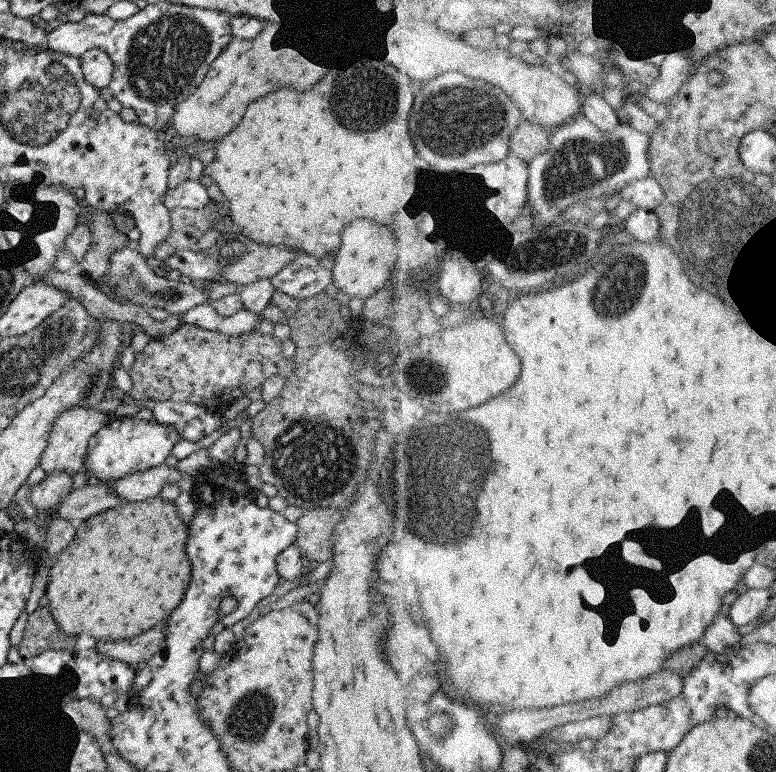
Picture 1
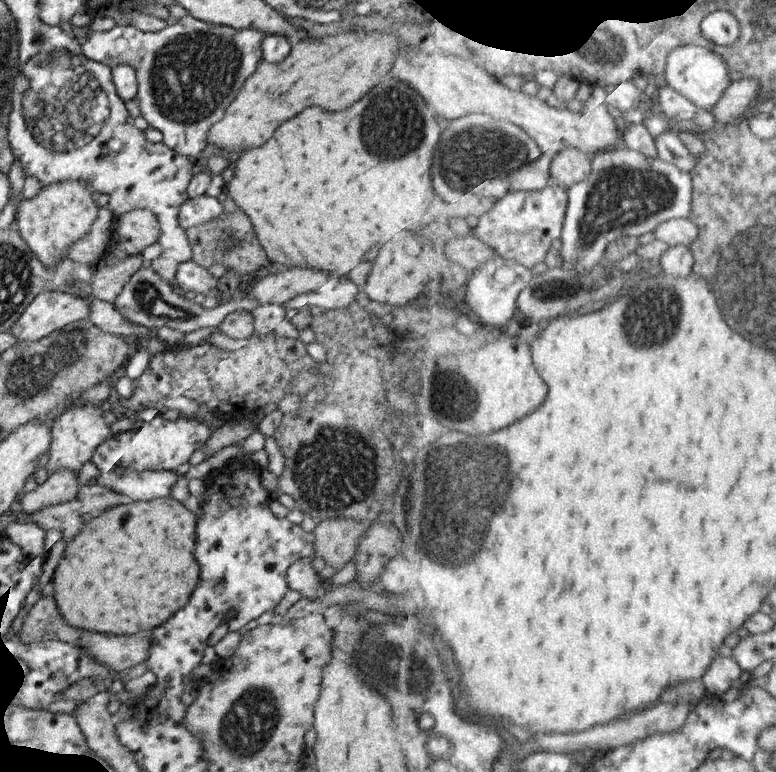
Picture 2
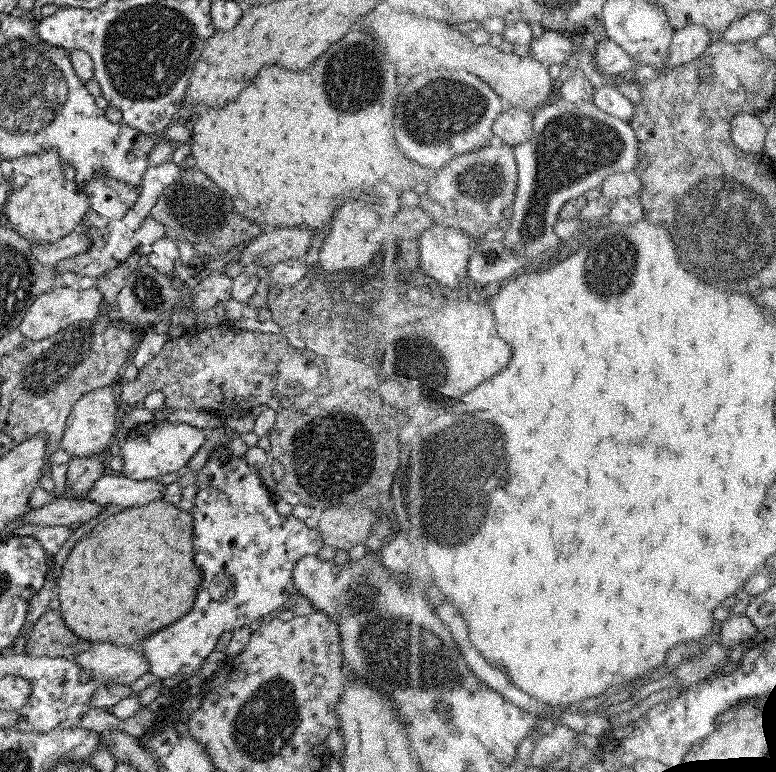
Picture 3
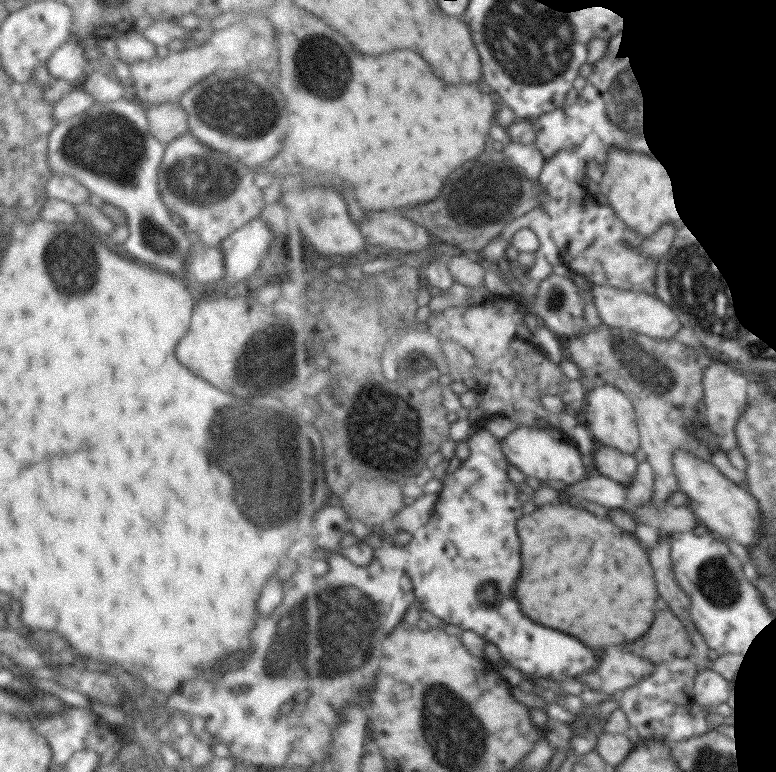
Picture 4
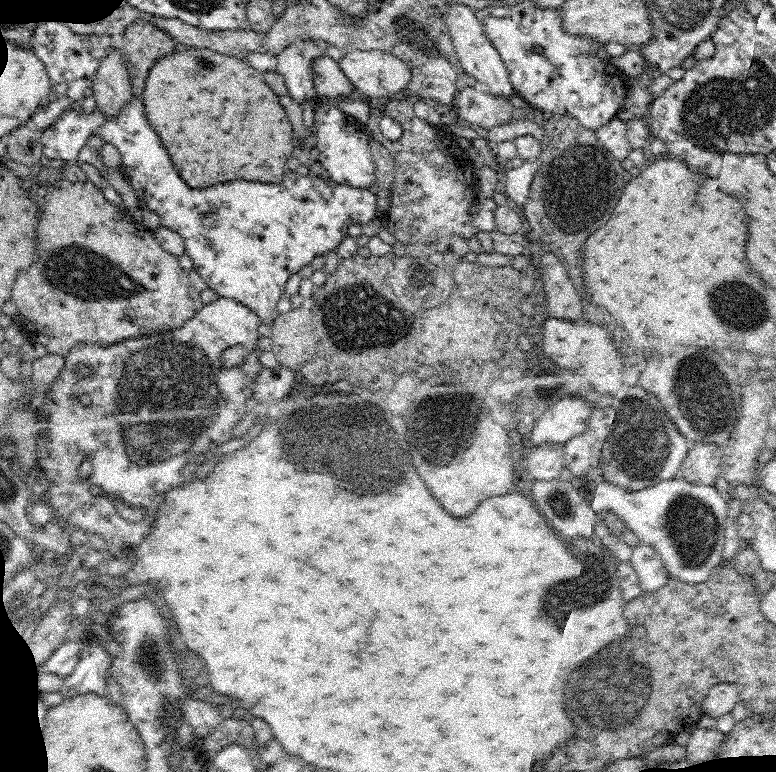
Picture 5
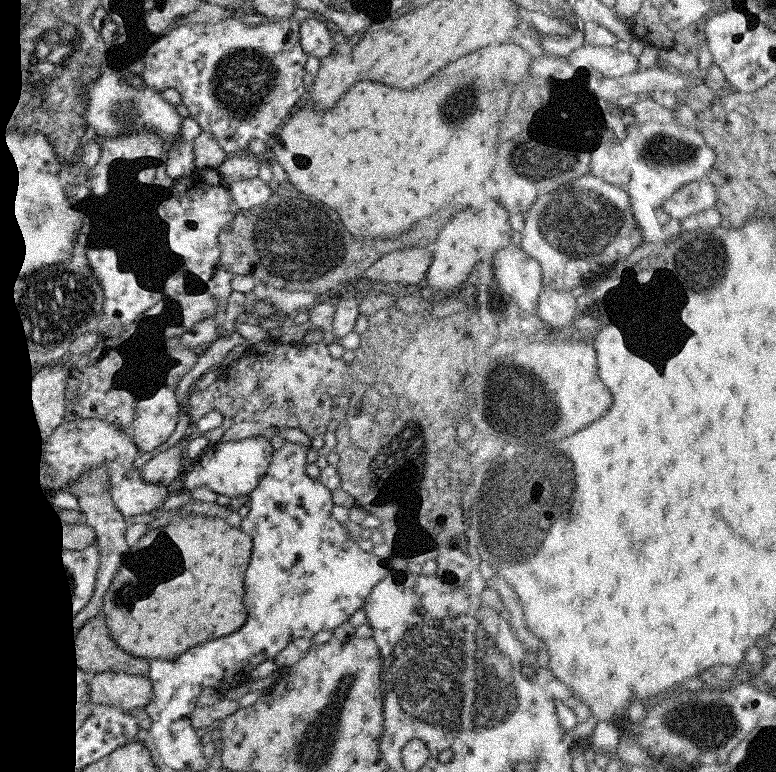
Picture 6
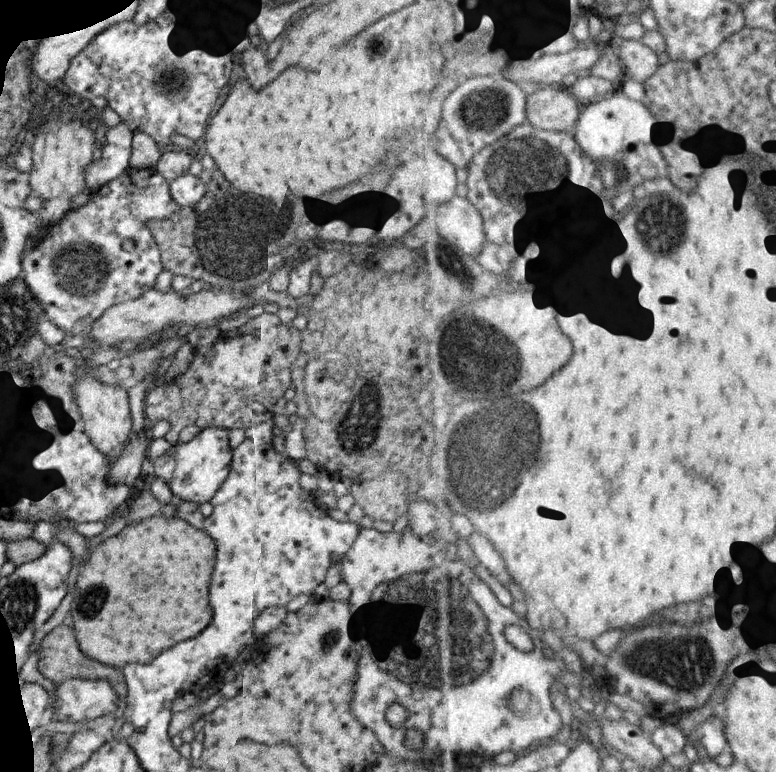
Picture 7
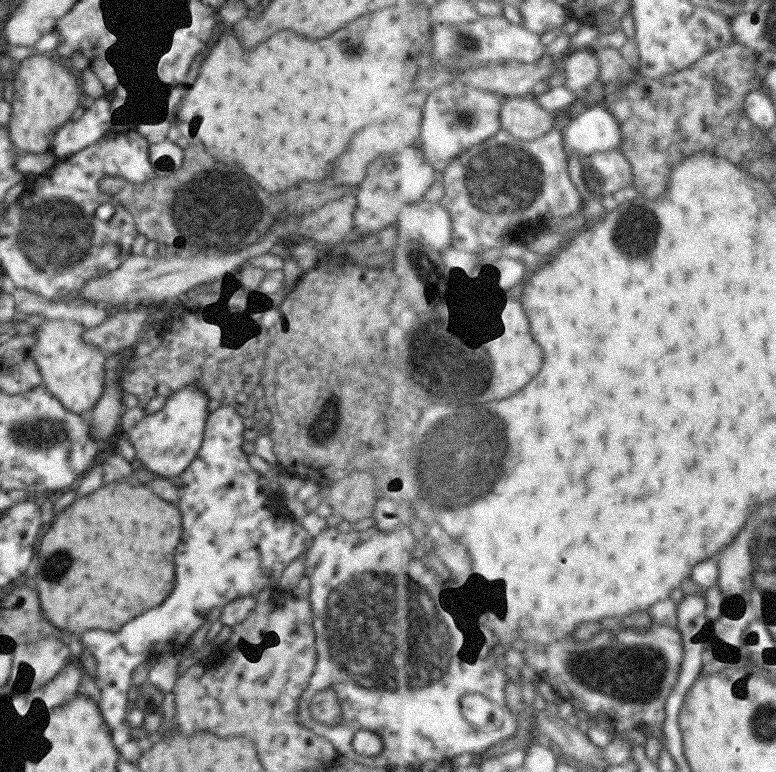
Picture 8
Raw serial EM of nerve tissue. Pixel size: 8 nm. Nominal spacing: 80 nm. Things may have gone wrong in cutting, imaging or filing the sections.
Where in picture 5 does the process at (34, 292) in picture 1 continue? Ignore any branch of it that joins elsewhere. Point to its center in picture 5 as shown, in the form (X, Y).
(478, 57)

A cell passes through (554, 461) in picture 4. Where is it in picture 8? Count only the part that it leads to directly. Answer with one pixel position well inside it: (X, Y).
(166, 443)

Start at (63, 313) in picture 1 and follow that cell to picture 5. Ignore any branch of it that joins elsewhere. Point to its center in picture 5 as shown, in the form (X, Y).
(405, 16)

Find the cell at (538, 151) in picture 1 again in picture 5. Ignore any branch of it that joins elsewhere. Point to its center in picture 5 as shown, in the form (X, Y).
(702, 468)

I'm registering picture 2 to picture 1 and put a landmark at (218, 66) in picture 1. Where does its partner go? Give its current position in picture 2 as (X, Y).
(248, 89)

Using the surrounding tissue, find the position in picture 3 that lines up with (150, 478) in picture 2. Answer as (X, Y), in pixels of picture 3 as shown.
(147, 485)

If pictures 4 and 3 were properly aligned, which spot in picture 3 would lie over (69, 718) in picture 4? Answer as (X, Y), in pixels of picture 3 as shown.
(661, 725)

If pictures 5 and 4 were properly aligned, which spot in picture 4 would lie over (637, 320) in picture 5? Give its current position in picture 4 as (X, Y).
(344, 153)

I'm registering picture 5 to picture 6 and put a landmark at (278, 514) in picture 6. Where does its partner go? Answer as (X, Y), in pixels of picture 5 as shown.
(305, 205)

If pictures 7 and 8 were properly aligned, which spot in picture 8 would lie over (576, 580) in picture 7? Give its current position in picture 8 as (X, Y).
(535, 590)

